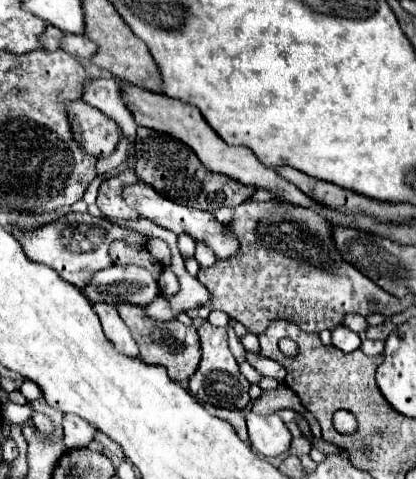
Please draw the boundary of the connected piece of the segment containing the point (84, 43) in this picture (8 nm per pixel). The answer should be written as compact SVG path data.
M73 33L63 35L61 49L73 57L83 57L83 59L89 59L97 51L93 41L89 41L85 35L73 35Z

